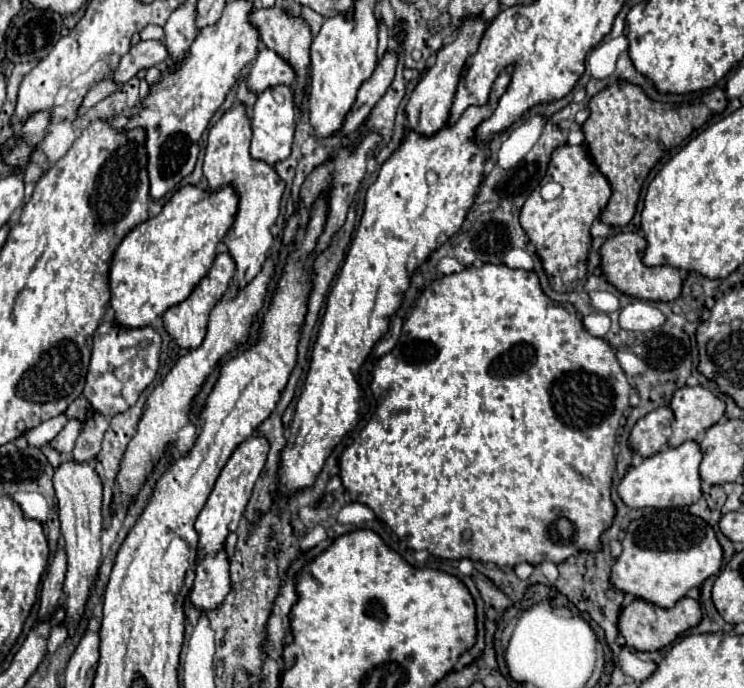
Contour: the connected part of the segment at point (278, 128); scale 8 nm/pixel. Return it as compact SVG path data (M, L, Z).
M278 85L278 87L270 87L266 91L262 91L258 95L258 101L252 109L252 145L250 145L250 155L254 155L254 159L262 159L270 165L276 165L278 161L286 159L292 151L292 141L294 141L294 95L292 89L286 85Z

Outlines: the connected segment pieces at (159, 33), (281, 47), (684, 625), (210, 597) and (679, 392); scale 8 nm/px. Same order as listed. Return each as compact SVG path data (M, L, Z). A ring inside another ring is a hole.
M146 25L142 31L140 31L140 37L144 41L148 39L162 39L164 37L164 29L160 25Z
M274 5L274 7L254 7L252 13L248 15L250 23L256 27L258 35L260 35L260 41L272 49L272 51L278 51L278 55L282 55L284 59L290 59L290 63L294 63L294 69L296 69L296 77L298 77L298 89L296 89L296 107L300 107L302 103L302 93L304 93L304 87L308 83L308 63L310 63L310 43L312 43L312 35L310 35L310 27L306 25L306 21L296 15L296 13L290 13L286 7L282 5Z
M682 597L670 609L662 609L652 603L642 601L642 599L634 599L628 607L622 609L620 621L618 621L618 631L626 639L626 647L630 647L634 651L658 651L658 649L670 645L672 641L676 641L676 637L680 637L684 631L696 627L700 623L700 617L702 617L700 605L698 605L698 601L694 601L690 597Z
M226 553L216 555L216 559L206 559L202 567L196 567L196 579L190 591L190 605L202 613L218 609L226 595L230 593L230 575Z
M682 387L674 391L668 403L672 413L670 445L678 447L684 441L702 437L712 425L724 417L724 401L706 387Z

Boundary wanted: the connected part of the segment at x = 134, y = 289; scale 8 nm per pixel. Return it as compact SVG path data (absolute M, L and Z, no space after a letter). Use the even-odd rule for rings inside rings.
M198 185L178 189L162 211L132 229L114 253L110 267L110 307L124 327L152 325L172 305L182 303L216 259L216 247L226 237L238 211L238 193L232 185L216 193Z

